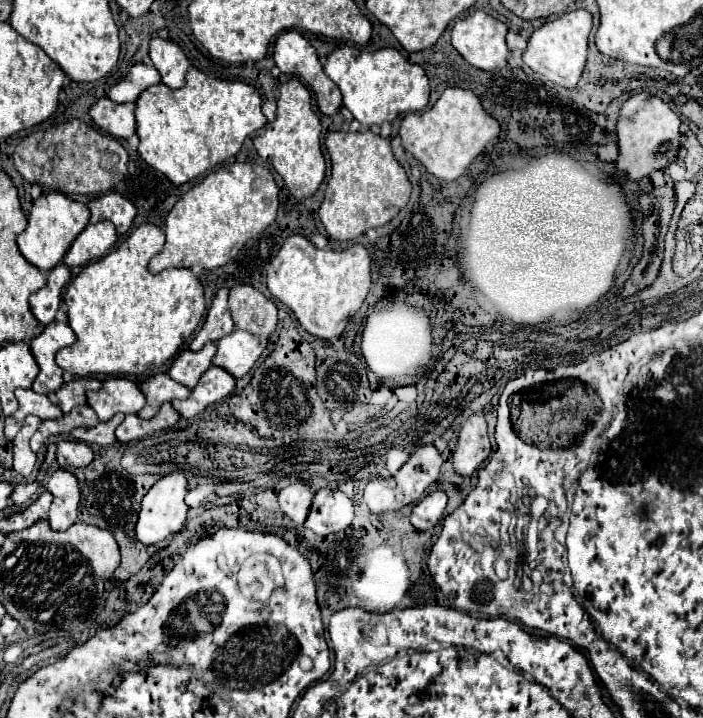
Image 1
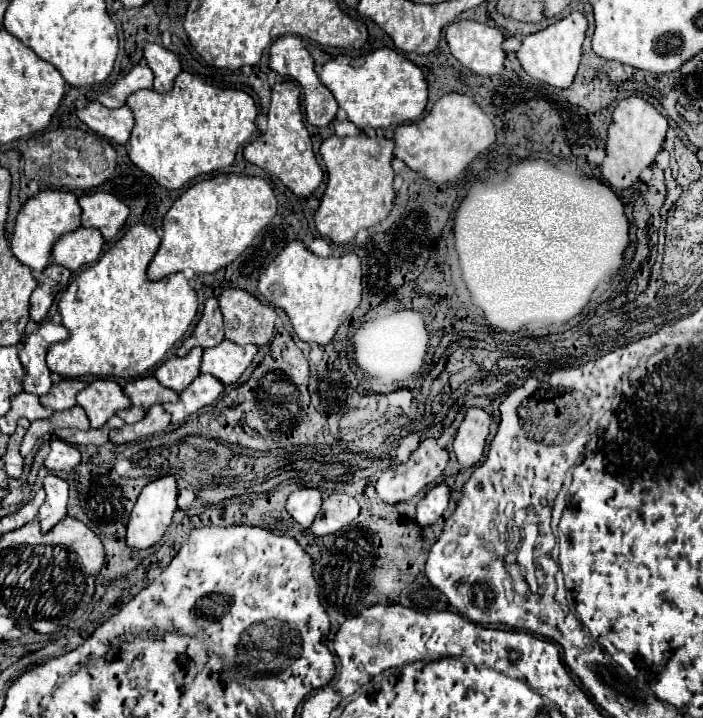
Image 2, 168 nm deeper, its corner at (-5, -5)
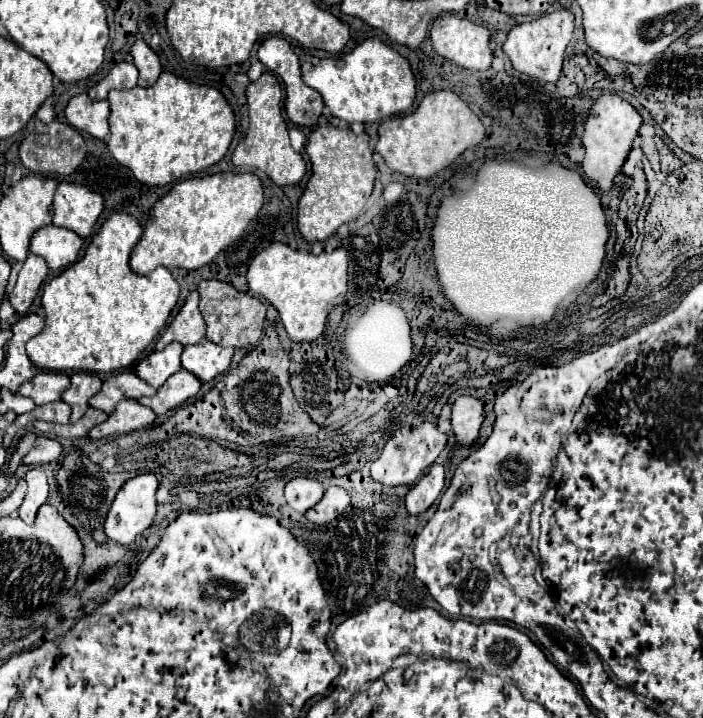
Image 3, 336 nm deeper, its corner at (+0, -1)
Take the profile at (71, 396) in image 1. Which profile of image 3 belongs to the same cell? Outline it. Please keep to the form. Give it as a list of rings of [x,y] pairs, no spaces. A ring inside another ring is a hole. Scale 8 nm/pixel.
[[[39,372],[31,380],[23,382],[17,392],[21,396],[33,398],[35,404],[47,404],[61,400],[61,392],[63,388],[67,388],[67,384],[69,376],[63,372]]]

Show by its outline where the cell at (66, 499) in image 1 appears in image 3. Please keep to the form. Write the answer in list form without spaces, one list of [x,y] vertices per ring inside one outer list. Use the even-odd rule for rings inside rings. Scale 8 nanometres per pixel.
[[[33,466],[27,470],[25,474],[25,482],[27,482],[27,494],[23,498],[23,504],[19,506],[19,518],[25,524],[33,524],[35,522],[35,512],[39,510],[41,504],[47,502],[47,494],[49,494],[49,484],[47,484],[47,476],[39,466]]]

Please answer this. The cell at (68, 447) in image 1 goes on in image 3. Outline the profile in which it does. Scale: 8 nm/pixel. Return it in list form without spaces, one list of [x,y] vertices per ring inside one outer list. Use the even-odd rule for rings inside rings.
[[[37,436],[33,448],[27,452],[27,456],[23,456],[23,464],[33,464],[33,466],[41,466],[47,462],[53,462],[61,456],[63,448],[55,438],[47,438],[47,436]]]

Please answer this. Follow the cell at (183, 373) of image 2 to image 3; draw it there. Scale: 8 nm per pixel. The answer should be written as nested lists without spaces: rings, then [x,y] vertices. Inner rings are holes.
[[[169,344],[159,352],[151,352],[135,364],[135,374],[153,388],[159,388],[171,374],[181,370],[179,366],[181,352],[183,352],[181,344]]]

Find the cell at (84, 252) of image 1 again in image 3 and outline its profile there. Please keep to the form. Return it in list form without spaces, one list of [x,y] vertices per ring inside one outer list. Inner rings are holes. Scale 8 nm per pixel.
[[[53,224],[39,228],[39,232],[35,232],[29,242],[29,252],[45,258],[51,272],[59,272],[71,266],[79,258],[81,248],[81,236],[67,232],[67,228],[55,228]]]

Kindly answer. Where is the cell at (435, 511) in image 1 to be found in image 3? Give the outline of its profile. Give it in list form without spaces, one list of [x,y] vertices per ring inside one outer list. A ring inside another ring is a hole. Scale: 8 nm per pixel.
[[[433,464],[429,468],[429,472],[415,482],[409,492],[405,494],[405,506],[409,514],[421,514],[425,512],[441,494],[445,486],[445,474],[443,474],[443,466],[441,464]]]

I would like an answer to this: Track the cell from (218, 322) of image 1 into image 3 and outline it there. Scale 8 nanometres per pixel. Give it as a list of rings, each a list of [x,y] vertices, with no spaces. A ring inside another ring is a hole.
[[[191,292],[185,298],[179,312],[175,314],[173,322],[167,326],[165,334],[159,336],[155,350],[161,350],[163,346],[167,346],[171,342],[179,342],[183,346],[201,342],[201,338],[203,338],[203,318],[199,316],[197,304],[199,304],[199,294]]]

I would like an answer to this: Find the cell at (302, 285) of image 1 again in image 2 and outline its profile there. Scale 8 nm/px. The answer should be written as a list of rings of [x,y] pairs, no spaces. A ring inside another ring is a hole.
[[[294,240],[264,270],[258,280],[258,290],[272,306],[278,306],[288,314],[294,332],[302,342],[328,344],[334,338],[338,326],[360,306],[360,258],[356,254],[320,258],[312,254],[300,240]]]

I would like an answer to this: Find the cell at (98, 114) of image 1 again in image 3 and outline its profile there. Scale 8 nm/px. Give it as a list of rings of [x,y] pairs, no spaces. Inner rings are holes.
[[[87,94],[73,96],[65,108],[65,118],[73,128],[85,130],[93,138],[105,140],[109,136],[109,124],[107,124],[109,104],[107,104],[107,100],[93,102],[93,100],[89,100]]]

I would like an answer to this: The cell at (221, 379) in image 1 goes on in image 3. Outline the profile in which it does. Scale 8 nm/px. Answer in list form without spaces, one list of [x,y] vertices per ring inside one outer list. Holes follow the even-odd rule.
[[[179,370],[167,378],[167,382],[155,392],[151,398],[139,398],[137,402],[143,406],[149,406],[157,416],[167,414],[175,406],[185,404],[189,398],[193,398],[201,388],[201,380],[195,380],[191,372]]]

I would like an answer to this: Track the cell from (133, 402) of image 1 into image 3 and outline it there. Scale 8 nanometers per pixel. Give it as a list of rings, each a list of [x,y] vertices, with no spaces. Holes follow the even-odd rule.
[[[75,372],[71,374],[71,386],[67,390],[63,390],[61,400],[67,402],[71,406],[71,422],[77,422],[89,408],[87,400],[91,396],[95,396],[95,392],[99,392],[101,388],[101,378],[89,372]]]

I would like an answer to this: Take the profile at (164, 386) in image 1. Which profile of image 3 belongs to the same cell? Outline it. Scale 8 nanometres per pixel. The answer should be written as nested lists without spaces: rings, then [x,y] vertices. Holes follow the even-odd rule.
[[[121,372],[115,376],[109,376],[107,380],[103,380],[101,390],[91,396],[89,406],[103,410],[103,412],[113,412],[115,404],[119,400],[125,398],[141,398],[141,396],[153,396],[155,388],[151,388],[149,384],[145,384],[143,380],[139,380],[133,372]]]

